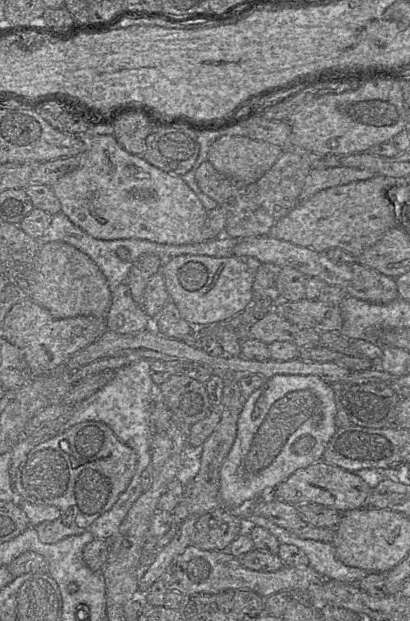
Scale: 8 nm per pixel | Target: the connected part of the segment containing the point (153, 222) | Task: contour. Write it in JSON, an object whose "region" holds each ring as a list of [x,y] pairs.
{"region":[[[96,130],[88,134],[83,134],[83,137],[85,137],[85,152],[77,155],[79,157],[79,166],[73,171],[59,178],[51,186],[55,196],[61,203],[61,212],[64,213],[74,225],[81,228],[93,238],[101,240],[140,239],[158,244],[183,245],[201,243],[211,239],[211,231],[206,226],[207,210],[197,195],[180,176],[170,175],[152,166],[141,156],[128,153],[117,143],[115,137],[109,132]]]}

